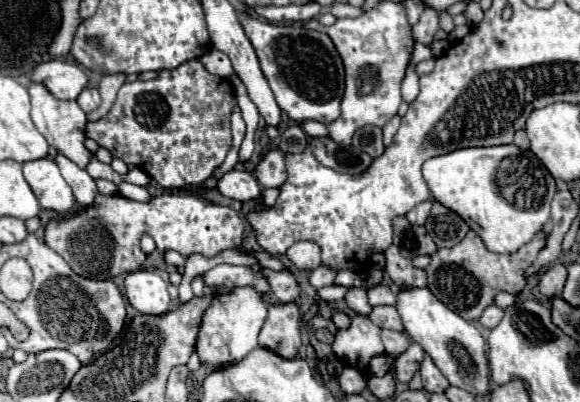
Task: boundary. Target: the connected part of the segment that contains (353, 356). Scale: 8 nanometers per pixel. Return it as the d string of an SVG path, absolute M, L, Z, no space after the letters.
M354 316L350 328L338 330L332 348L340 360L360 372L368 372L370 358L384 352L380 328L372 324L368 316Z

